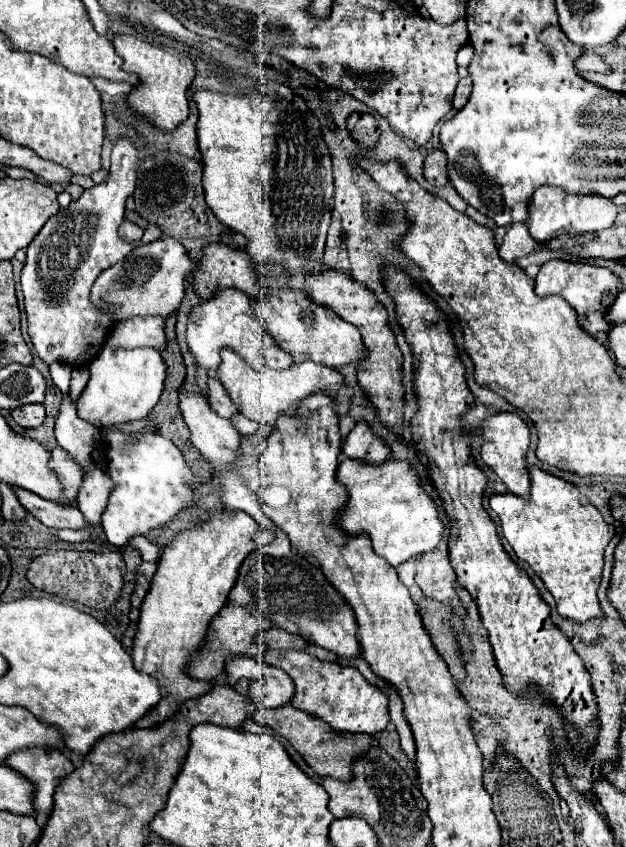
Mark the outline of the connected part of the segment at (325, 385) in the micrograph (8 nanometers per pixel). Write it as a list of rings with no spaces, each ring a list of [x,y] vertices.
[[[222,350],[218,380],[238,404],[240,414],[254,420],[258,426],[274,426],[280,416],[296,418],[296,406],[316,392],[324,392],[332,402],[336,402],[340,398],[340,390],[344,388],[344,376],[330,366],[308,360],[302,364],[292,364],[286,370],[274,370],[268,366],[262,370],[252,370],[236,352],[230,350]]]

